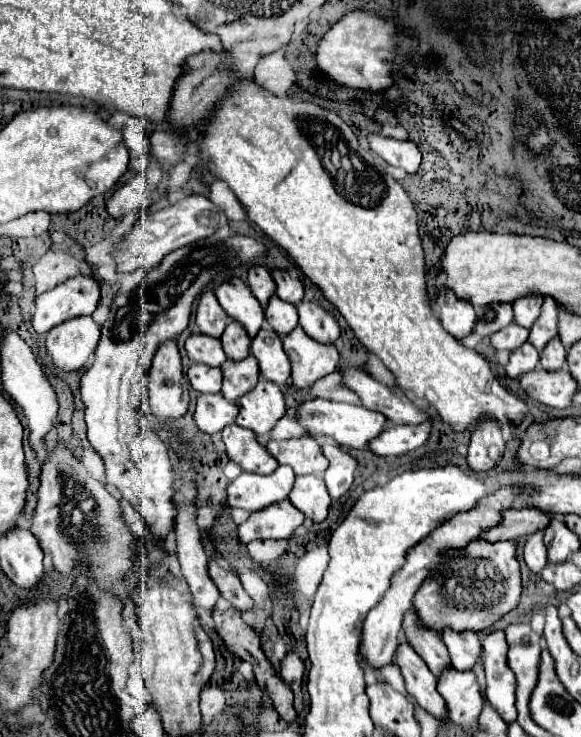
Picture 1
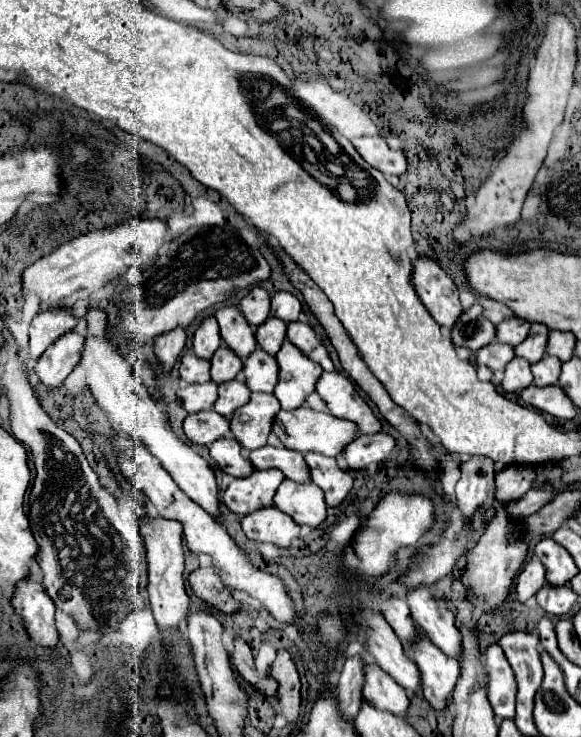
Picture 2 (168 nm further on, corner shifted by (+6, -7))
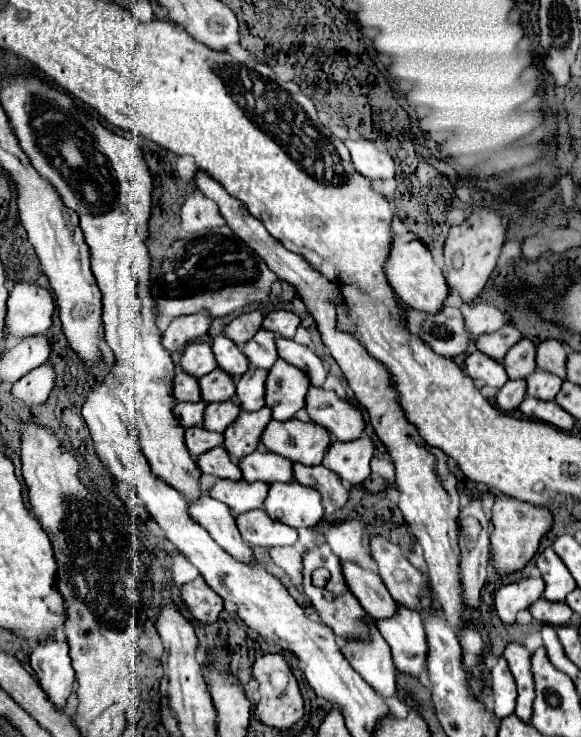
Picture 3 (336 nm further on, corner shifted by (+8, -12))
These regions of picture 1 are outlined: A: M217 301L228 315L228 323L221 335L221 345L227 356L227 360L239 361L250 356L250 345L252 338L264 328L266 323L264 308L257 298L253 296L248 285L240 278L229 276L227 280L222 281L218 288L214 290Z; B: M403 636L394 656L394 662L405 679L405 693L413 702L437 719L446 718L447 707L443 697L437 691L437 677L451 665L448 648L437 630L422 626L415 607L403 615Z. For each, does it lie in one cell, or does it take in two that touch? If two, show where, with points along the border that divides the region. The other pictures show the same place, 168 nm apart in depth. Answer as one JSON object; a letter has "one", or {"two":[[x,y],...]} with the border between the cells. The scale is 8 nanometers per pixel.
{"A":{"two":[[229,320],[234,319],[251,339]]},"B":{"two":[[402,639],[410,645],[436,677]]}}

